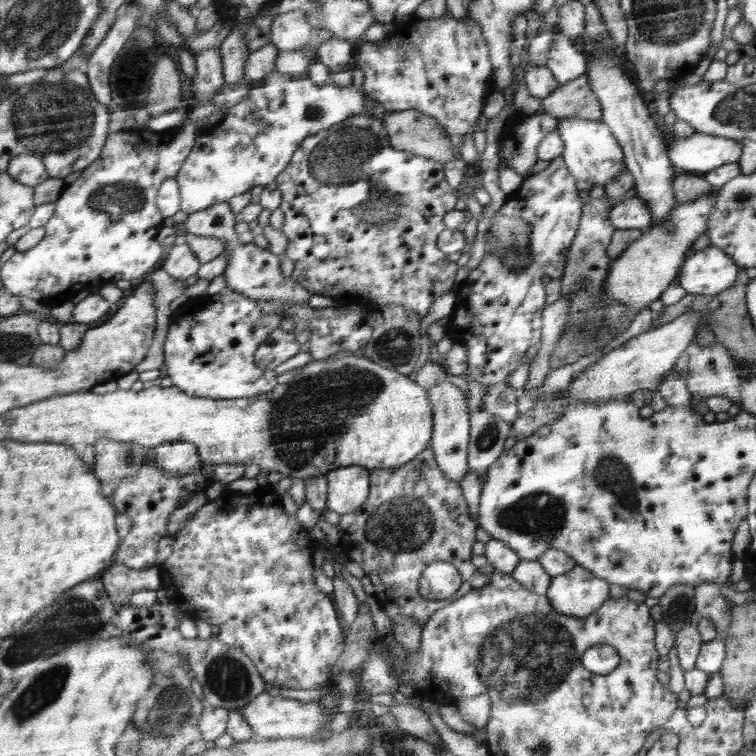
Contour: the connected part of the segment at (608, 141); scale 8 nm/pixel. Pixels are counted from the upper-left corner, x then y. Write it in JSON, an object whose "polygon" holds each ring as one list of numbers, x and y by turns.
{"polygon":[[561,118,558,123,558,134,564,142,561,157,576,180,590,183,593,186,606,186,611,180,615,180,616,176,619,176,620,171,624,171,624,167,627,167,622,146,616,140,611,128,602,120]]}

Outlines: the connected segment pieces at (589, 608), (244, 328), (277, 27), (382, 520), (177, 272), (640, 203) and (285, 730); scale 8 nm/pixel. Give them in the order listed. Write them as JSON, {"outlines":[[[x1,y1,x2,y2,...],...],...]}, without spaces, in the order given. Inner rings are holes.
{"outlines":[[[579,564,563,575,552,577,547,592,556,612,574,617,586,617,599,610,611,598,610,594,607,580]],[[228,286,224,287,218,294,210,295,210,296,202,296,193,298,191,301,184,301,182,307,180,309,174,310,171,317,171,325,168,331,167,340,165,342,164,354,165,361,163,372,167,376,173,379,174,386,180,388,183,392,190,394,192,396,197,397,206,397,212,399,238,399,245,398,251,396,264,395,268,392,275,391,274,389,274,371,264,370,256,366,254,360,254,353,258,348,258,345,267,339,267,336,270,335,270,332,274,331,280,326,280,322,286,318,285,310,288,309,292,305,302,305,296,304,296,302,278,302,278,300,252,300,251,297,244,296,244,294,240,294,240,292,232,292]],[[302,9,275,14,271,24,270,43,278,47,280,52,294,51,308,44,315,32,306,18]],[[428,443,422,454,402,467,391,469,372,469,369,471,370,492,364,504,351,514,341,516,338,524,339,546,350,562,360,564,365,574,373,578,374,596,381,604,390,620,398,615,414,617,420,626,428,623,428,619,441,608,447,607,454,599,468,594,471,590,480,590,490,584,490,575,478,570,471,563,476,530,479,522,469,514,469,506,458,482,448,479,446,473,435,460,432,444],[448,561,460,571,462,586,458,592,444,600,426,600,420,596,418,581,422,570,430,562]],[[185,243,172,247,172,250,166,255,162,266,174,278,185,281,199,274,203,262,196,256,192,246]],[[630,197,614,205,609,219,616,229,646,230,654,223,651,207,640,197]],[[266,691,258,694,252,702,248,702,244,708,239,710,246,717,254,735,262,739,313,737,326,724,326,713,324,713,322,703,318,701,300,702,281,695,270,696]]]}

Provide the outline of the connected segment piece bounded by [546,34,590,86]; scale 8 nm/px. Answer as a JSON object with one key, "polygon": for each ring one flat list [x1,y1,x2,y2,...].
{"polygon":[[558,34,553,48,548,52,546,67,551,68,559,86,570,83,572,80,590,70,586,56,576,50,573,40,564,34]]}

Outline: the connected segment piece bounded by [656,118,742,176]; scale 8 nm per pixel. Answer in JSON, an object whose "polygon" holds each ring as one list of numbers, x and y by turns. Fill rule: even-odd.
{"polygon":[[658,118,660,131,664,131,664,139,669,139,670,157,675,164,675,171,699,174,714,171,726,163,736,163,742,156,742,143,738,139,694,132,688,138,675,136,673,126,666,126]]}

